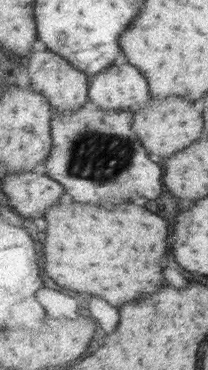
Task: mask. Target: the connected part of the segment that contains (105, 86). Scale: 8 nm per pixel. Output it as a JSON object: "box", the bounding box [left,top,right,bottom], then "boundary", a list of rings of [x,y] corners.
{"box":[90,61,152,113],"boundary":[[[128,61],[118,62],[91,78],[90,98],[103,110],[132,110],[137,113],[152,100],[152,86],[145,74]]]}

